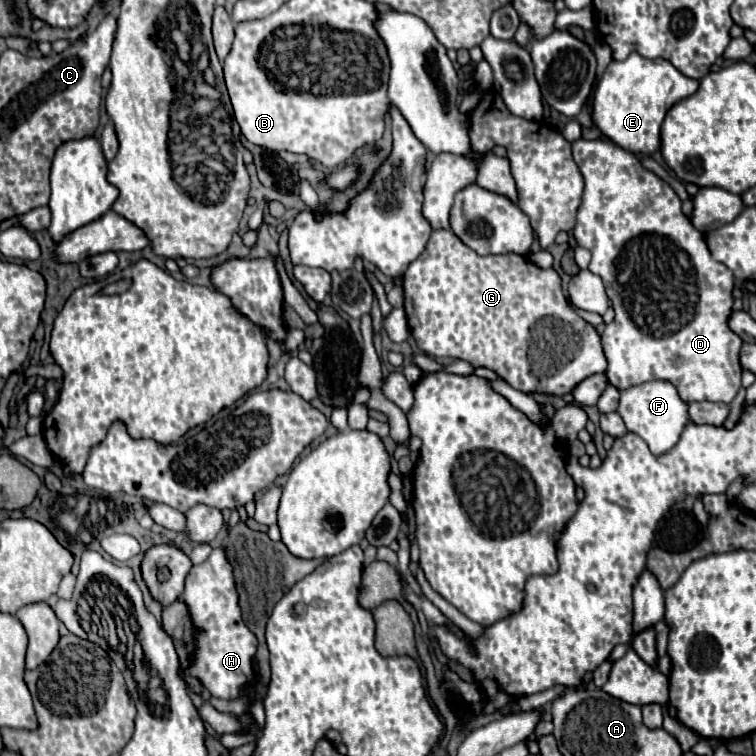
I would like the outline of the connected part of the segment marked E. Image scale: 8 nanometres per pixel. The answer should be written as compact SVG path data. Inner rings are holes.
M629 54L625 60L611 60L601 76L593 98L593 122L617 146L637 156L649 156L661 146L659 130L667 110L679 100L695 94L697 88L699 82L681 74L671 62Z

